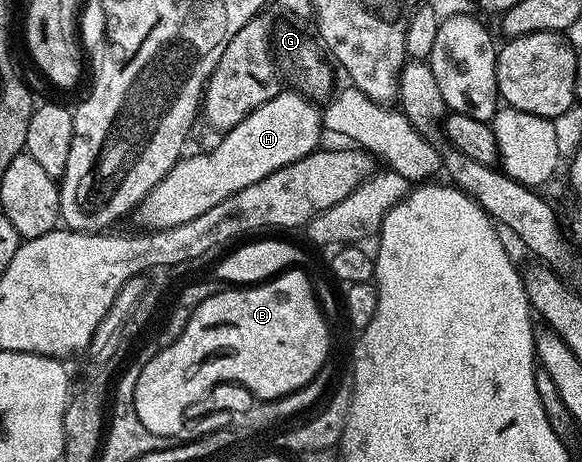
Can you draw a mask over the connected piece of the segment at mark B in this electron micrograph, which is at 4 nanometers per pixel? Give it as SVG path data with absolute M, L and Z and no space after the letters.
M291 268L259 284L245 285L243 288L225 288L216 296L210 296L206 300L202 300L202 304L198 304L198 308L190 316L190 324L186 324L186 328L178 336L178 340L174 340L172 346L161 348L158 354L142 368L137 387L134 388L134 408L138 412L138 420L142 420L142 424L151 434L157 434L168 440L171 439L171 434L178 433L180 425L186 422L186 411L190 408L192 398L196 398L196 394L200 394L200 390L208 390L208 386L212 386L212 382L216 382L216 378L232 378L237 386L244 386L248 389L253 399L256 400L260 400L260 398L268 398L268 400L286 398L303 391L300 389L323 368L324 361L328 358L328 326L323 322L324 314L320 311L319 304L316 303L312 282L303 274L302 270Z

